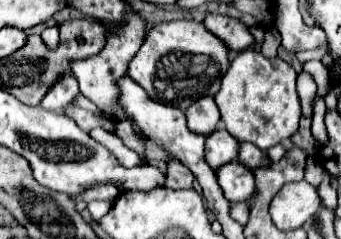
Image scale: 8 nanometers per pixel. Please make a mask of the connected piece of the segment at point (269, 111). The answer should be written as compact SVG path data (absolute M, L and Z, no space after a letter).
M252 48L238 52L222 78L220 92L214 96L224 128L238 142L252 142L260 150L268 150L280 142L286 142L298 130L300 122L296 76L296 70L278 56L264 58Z

